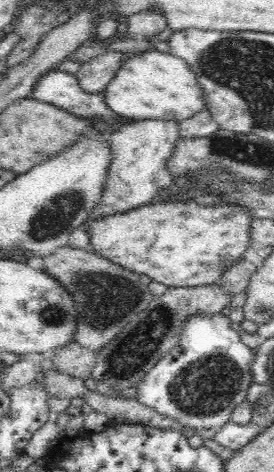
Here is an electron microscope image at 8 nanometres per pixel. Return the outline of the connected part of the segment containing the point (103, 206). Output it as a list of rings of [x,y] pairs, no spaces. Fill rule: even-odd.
[[[160,119],[138,120],[122,125],[108,135],[108,140],[112,148],[112,158],[108,166],[107,180],[100,201],[88,215],[84,225],[145,207],[173,181],[173,175],[166,168],[166,163],[172,158],[180,140],[178,122]]]

